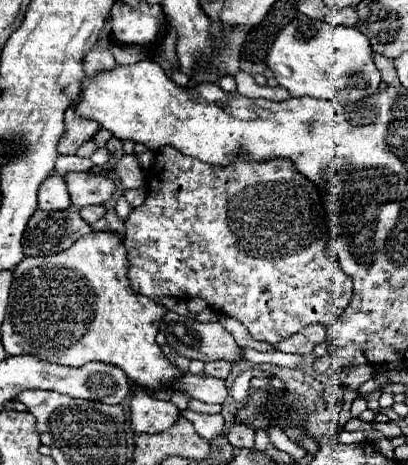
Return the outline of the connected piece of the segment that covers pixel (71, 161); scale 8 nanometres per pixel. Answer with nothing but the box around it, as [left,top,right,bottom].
[54,155,92,177]

